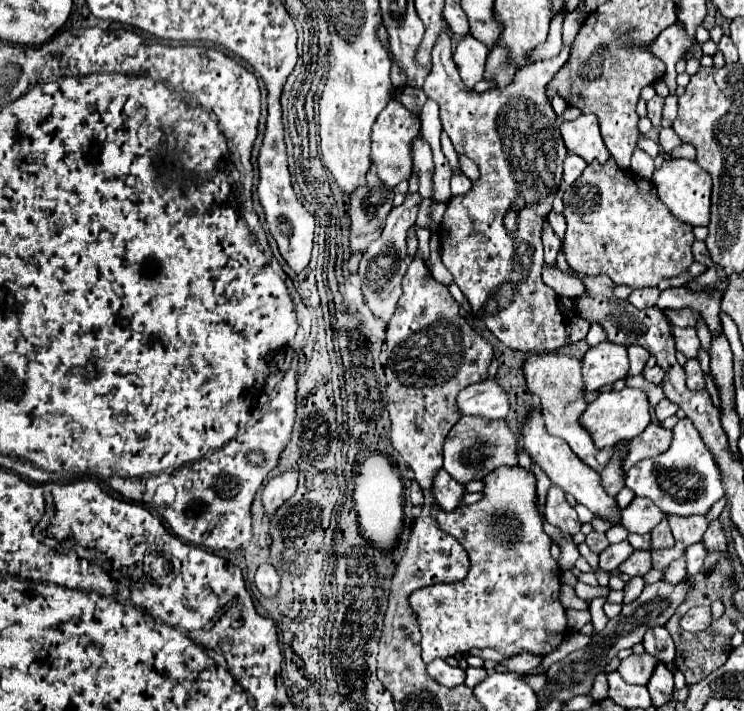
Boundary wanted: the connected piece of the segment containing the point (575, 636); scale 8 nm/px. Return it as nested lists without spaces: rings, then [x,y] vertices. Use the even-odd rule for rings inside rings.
[[[578,632],[571,634],[564,639],[565,641],[562,642],[557,650],[554,650],[554,652],[546,655],[538,667],[538,674],[546,673],[546,670],[548,670],[552,664],[563,660],[573,651],[585,648],[588,644],[590,644],[590,642],[592,642],[593,639],[594,637],[591,635],[583,635]]]

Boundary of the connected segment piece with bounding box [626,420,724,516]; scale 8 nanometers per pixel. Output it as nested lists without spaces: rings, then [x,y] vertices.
[[[690,420],[676,424],[676,440],[670,448],[656,458],[644,458],[638,466],[632,466],[626,474],[626,486],[636,496],[650,498],[664,514],[692,516],[706,514],[714,502],[724,496],[720,484],[718,466],[712,460],[712,454],[706,450],[698,430]]]

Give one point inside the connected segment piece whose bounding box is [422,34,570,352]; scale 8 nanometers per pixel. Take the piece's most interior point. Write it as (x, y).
(491, 236)

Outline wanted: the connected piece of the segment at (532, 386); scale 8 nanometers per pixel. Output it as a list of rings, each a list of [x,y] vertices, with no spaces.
[[[538,354],[532,358],[526,358],[524,374],[528,382],[528,390],[540,398],[540,408],[546,420],[546,430],[552,436],[560,436],[570,444],[574,454],[586,462],[592,470],[602,472],[606,462],[612,456],[612,450],[600,450],[594,446],[590,434],[578,424],[578,416],[586,408],[584,392],[582,392],[582,372],[580,372],[580,360],[566,356],[566,354]]]

